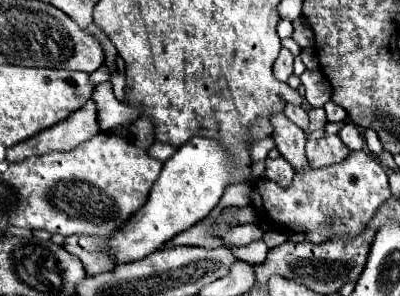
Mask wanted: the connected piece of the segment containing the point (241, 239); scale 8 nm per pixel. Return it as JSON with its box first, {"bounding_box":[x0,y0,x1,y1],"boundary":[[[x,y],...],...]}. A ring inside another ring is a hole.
{"bounding_box":[221,224,263,246],"boundary":[[[241,224],[235,228],[229,228],[227,232],[221,234],[221,240],[225,240],[227,244],[233,246],[245,246],[253,240],[261,240],[263,238],[263,230],[257,224]]]}

